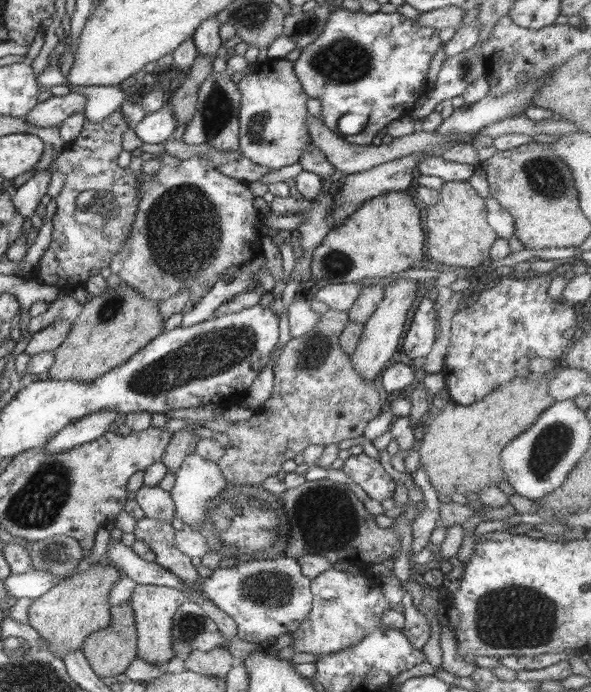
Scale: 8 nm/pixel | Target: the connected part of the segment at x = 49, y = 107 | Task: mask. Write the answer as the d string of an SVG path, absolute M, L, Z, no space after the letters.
M71 91L66 96L53 95L45 102L36 104L24 120L34 127L59 127L66 118L82 113L86 102L87 98L84 98L80 92Z

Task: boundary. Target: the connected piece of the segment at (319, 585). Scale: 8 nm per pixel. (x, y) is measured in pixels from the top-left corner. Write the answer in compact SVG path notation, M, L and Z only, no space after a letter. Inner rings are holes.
M334 568L315 576L311 580L313 612L292 633L295 651L318 656L330 655L353 647L380 627L382 613L392 607L383 594L368 588L370 586L364 584L364 580L346 580L346 574ZM350 584L354 584L356 590L350 590Z

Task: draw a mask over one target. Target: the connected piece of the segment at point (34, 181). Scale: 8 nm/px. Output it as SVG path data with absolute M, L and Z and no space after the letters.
M47 170L36 172L28 182L13 192L11 200L14 208L24 219L31 218L36 207L41 204L41 199L47 194L51 175Z

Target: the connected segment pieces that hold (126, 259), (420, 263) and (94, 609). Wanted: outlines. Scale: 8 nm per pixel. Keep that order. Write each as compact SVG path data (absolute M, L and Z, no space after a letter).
M202 154L184 159L176 167L162 164L154 176L146 176L141 183L139 200L126 243L122 243L120 251L112 257L109 267L112 273L118 274L124 283L142 293L146 299L160 304L160 301L188 288L189 305L196 304L226 268L246 264L254 260L254 256L263 254L260 244L262 236L256 229L256 222L261 222L262 214L254 206L255 196L248 184L225 176L202 158Z
M407 191L388 192L362 202L362 206L352 216L348 216L340 226L330 229L322 244L319 244L312 254L307 279L314 281L312 286L314 290L324 285L358 283L363 278L386 278L402 270L422 268L426 266L425 257L422 254L424 240L426 240L426 234L420 225L420 204Z
M103 556L100 563L91 565L87 570L74 573L69 578L56 584L49 592L36 598L29 606L28 624L42 635L49 643L48 649L61 658L68 652L81 648L82 643L90 634L108 627L110 624L110 592L121 580L119 568L105 566Z

